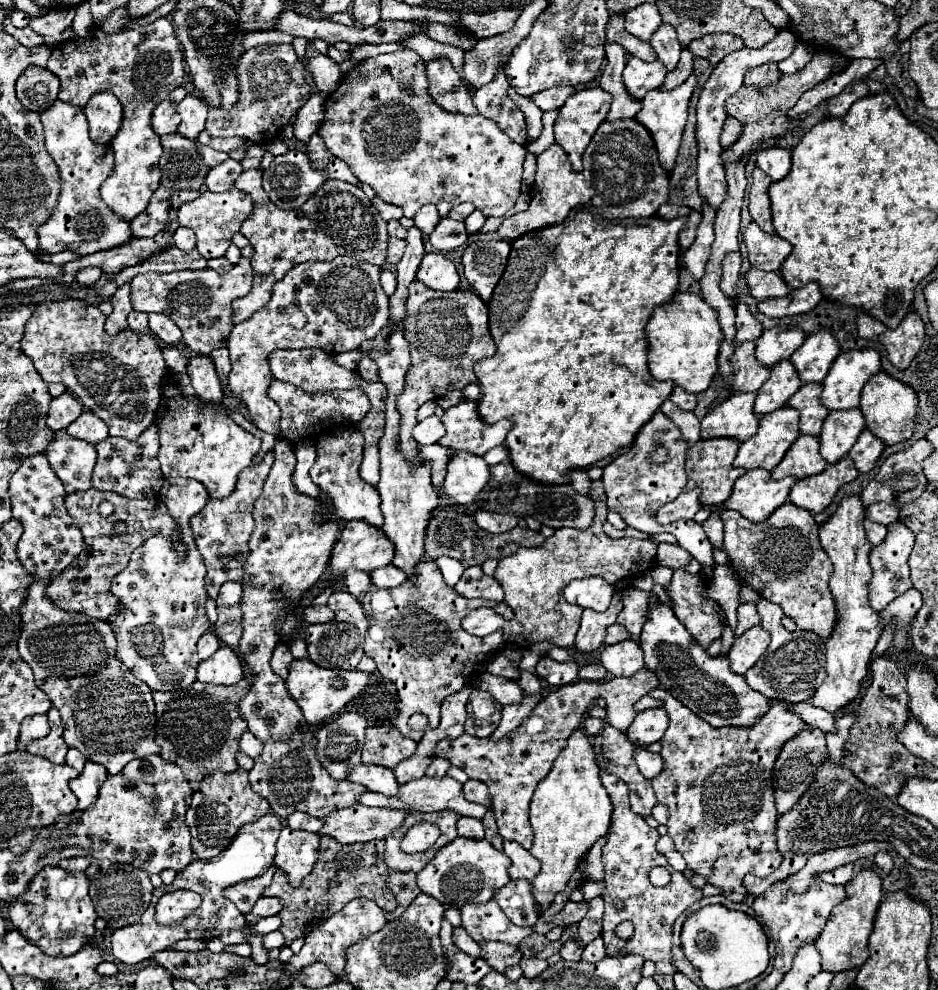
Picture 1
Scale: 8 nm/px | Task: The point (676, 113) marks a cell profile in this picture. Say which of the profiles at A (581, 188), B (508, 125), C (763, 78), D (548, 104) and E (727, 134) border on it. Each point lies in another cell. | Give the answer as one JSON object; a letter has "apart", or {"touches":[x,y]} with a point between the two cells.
{"A":{"touches":[654,146]},"B":"apart","C":"apart","D":"apart","E":"apart"}

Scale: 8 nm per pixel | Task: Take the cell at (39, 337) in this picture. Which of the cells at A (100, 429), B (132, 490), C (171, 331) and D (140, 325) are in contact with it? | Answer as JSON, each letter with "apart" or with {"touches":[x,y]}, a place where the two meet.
{"A":{"touches":[101,418]},"B":{"touches":[131,440]},"C":{"touches":[155,336]},"D":{"touches":[137,331]}}

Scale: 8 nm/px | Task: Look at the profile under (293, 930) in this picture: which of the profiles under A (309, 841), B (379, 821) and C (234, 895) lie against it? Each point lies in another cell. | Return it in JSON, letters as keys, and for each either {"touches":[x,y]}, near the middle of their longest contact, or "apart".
{"A":{"touches":[307,875]},"B":{"touches":[351,843]},"C":{"touches":[268,885]}}

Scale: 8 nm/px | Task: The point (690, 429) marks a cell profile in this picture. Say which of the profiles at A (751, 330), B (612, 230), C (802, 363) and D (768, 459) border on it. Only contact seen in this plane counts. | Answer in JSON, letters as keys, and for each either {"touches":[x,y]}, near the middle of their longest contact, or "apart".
{"A":"apart","B":{"touches":[662,403]},"C":"apart","D":"apart"}

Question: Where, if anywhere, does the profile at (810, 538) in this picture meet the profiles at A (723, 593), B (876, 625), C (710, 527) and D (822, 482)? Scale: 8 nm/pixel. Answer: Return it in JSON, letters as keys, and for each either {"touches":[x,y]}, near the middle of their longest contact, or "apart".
{"A":{"touches":[736,573]},"B":{"touches":[828,581]},"C":{"touches":[723,528]},"D":{"touches":[800,507]}}

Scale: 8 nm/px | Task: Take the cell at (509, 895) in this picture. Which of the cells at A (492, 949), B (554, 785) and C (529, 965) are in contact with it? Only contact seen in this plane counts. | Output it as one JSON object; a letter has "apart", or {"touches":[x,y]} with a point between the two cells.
{"A":"apart","B":{"touches":[533,899]},"C":"apart"}

